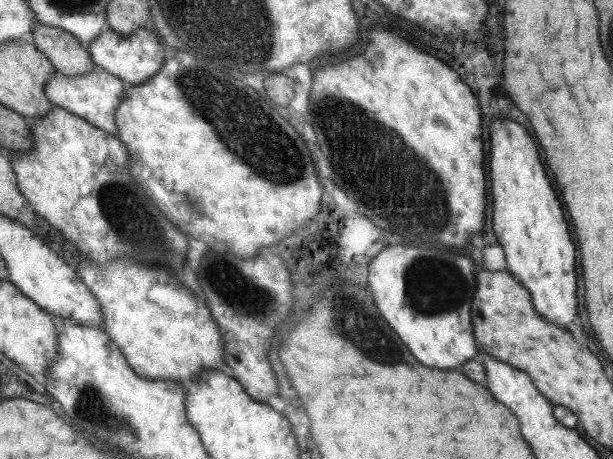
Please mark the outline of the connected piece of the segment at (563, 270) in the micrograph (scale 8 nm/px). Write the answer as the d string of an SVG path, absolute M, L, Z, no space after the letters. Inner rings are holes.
M495 119L490 126L489 181L491 181L492 229L497 243L504 251L506 271L519 281L533 297L533 307L565 329L573 317L577 315L577 299L575 299L575 249L567 229L567 221L563 217L561 203L555 201L555 193L549 185L549 179L543 171L543 165L537 155L537 147L533 139L521 129L519 123L507 119Z

